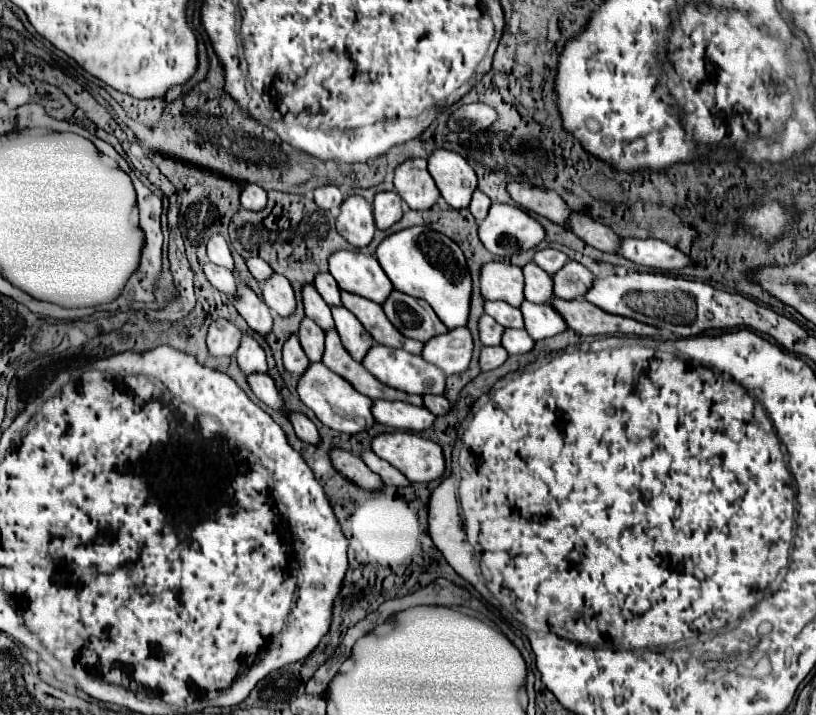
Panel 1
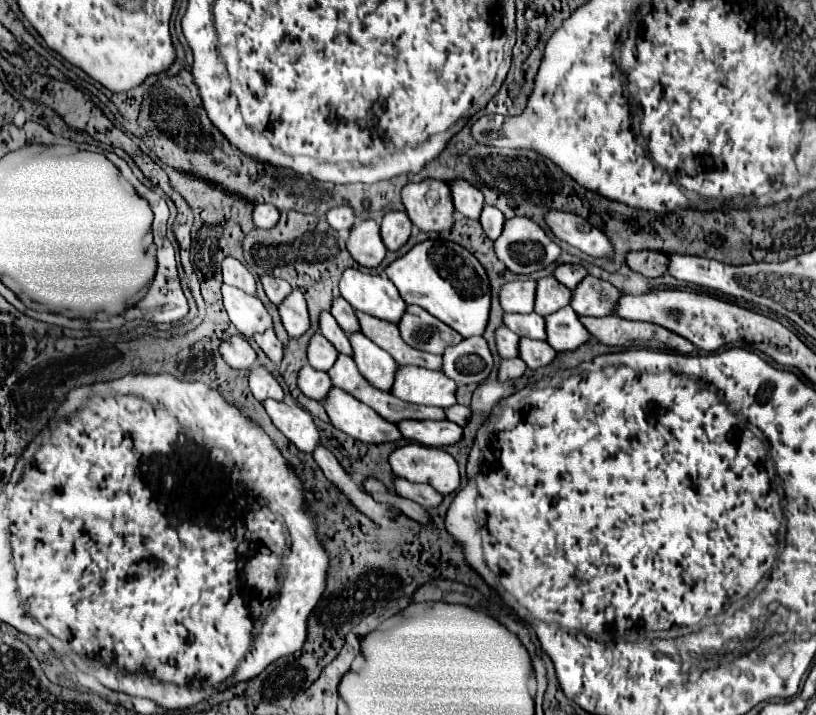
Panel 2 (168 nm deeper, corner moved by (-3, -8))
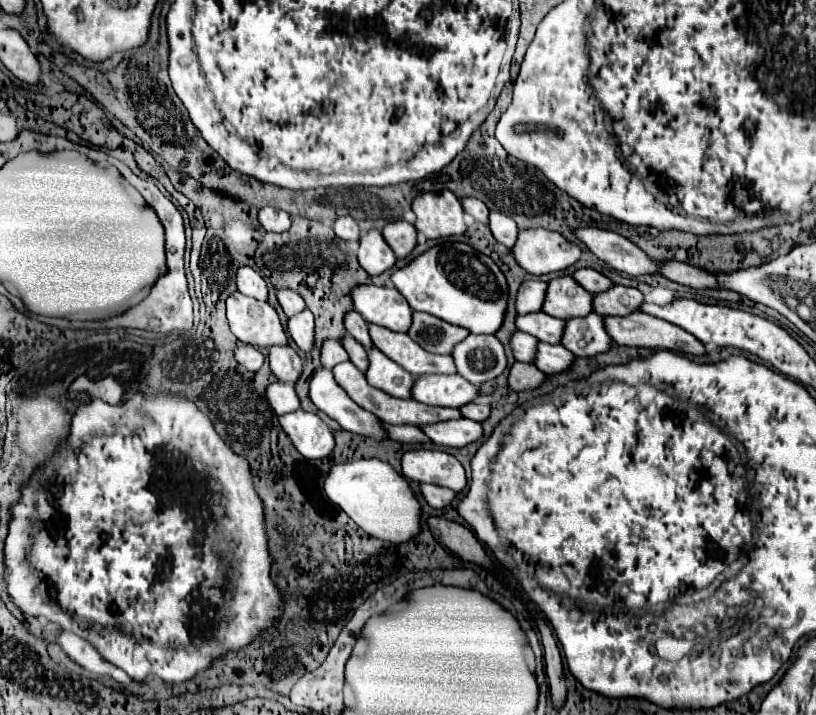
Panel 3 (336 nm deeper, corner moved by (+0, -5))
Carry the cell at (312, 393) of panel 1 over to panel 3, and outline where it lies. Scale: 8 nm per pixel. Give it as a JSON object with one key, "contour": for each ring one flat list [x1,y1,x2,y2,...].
{"contour":[[385,424,385,430,389,430,389,438,397,440,397,442,405,442,405,444,417,444,417,442,431,442,423,430,419,430,417,426,391,426]]}

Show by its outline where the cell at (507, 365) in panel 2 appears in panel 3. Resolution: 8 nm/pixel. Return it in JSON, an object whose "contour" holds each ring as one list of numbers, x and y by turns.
{"contour":[[515,362,509,372,509,388,515,392,539,388,543,382,545,382,545,374,533,364]]}

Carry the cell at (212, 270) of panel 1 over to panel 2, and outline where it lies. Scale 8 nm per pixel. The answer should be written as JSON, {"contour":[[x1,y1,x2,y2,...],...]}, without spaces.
{"contour":[[222,285,222,297,230,321,242,335,252,337,254,333,262,333,272,327,272,319,258,297,230,285]]}

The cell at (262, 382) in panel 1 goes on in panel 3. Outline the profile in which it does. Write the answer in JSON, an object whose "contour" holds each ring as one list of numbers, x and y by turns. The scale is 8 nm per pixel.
{"contour":[[297,410,289,412,279,418,283,430,287,436,293,440,295,448,307,458,307,460,317,460,317,458,327,458,333,448,335,448,335,438,329,426,311,412]]}

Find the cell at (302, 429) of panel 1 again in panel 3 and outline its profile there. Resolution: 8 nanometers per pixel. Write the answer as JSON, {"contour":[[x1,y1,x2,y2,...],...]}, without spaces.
{"contour":[[377,458,335,464,325,480,325,494,373,538,403,544,421,532,421,504,411,484,391,464]]}

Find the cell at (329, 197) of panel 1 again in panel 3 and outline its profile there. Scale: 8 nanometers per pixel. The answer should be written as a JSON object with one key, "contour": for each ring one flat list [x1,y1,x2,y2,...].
{"contour":[[341,216,335,222,335,234,341,240,359,240,359,226,351,216]]}

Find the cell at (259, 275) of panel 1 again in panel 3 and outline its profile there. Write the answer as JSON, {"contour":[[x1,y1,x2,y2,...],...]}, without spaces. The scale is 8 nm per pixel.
{"contour":[[277,290,277,298,279,298,279,304,281,304,281,308,285,310,285,314,289,318,299,314,301,310,305,310,303,298,297,292,293,292,293,290]]}

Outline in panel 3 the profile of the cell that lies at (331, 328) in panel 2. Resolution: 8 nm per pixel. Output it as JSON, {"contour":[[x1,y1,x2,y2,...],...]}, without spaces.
{"contour":[[345,336,345,338,343,338,343,346,345,346,345,350,349,350,351,362,353,362,361,372,365,372,367,366,369,366,367,350,363,350,363,346,361,346,355,338,351,338,351,336]]}

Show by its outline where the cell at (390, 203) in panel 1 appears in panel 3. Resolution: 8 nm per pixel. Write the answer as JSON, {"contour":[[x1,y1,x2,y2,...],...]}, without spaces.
{"contour":[[403,220,387,224,383,228,383,238,391,246,397,258,407,258,417,246,417,230]]}

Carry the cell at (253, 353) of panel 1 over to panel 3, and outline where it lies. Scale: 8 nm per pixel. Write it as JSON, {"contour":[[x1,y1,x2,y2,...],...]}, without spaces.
{"contour":[[273,382,271,386,267,386,267,398,269,398,271,408,273,408,279,416,289,414,289,412,301,408,301,402,299,402,299,396,297,396,297,392,295,392,295,386,291,386,291,384]]}

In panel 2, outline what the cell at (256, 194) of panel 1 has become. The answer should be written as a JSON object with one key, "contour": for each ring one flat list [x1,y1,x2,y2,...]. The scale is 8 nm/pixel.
{"contour":[[256,203,254,205,254,211,252,211,252,219,254,219,254,225,260,227,260,229,270,229,272,225,276,225,280,213,274,205,270,203]]}

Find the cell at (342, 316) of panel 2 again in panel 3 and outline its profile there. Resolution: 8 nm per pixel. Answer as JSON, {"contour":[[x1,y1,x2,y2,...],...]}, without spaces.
{"contour":[[357,312,345,314,345,328,365,348,373,348,373,342,369,338,369,330,367,330,367,322,361,318,361,314,357,314]]}

